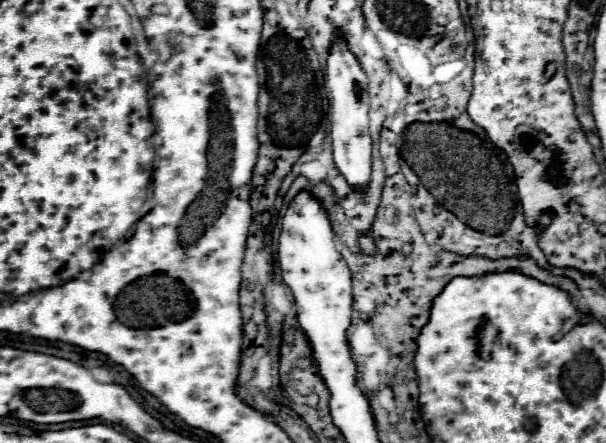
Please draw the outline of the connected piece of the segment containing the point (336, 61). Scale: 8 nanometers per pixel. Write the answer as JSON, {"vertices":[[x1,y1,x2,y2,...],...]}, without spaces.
{"vertices":[[338,40,326,62,326,88,332,96,330,112,332,112,332,148,334,148,334,164,356,192,366,192,370,184,370,168,372,168,372,138,368,132,368,94,366,94,368,78,360,70,356,58,346,50,344,42]]}

